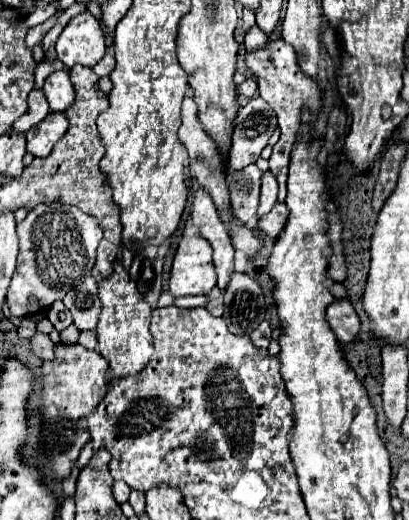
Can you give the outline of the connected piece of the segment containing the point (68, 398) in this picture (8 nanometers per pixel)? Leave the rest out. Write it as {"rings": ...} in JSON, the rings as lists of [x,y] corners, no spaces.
{"rings":[[[55,345],[55,359],[43,361],[41,369],[41,433],[37,437],[37,465],[43,465],[47,473],[55,481],[63,481],[71,475],[71,469],[81,453],[81,449],[89,441],[89,429],[87,429],[87,413],[91,413],[105,397],[107,383],[105,383],[105,371],[107,361],[97,353],[89,351],[81,345]]]}

